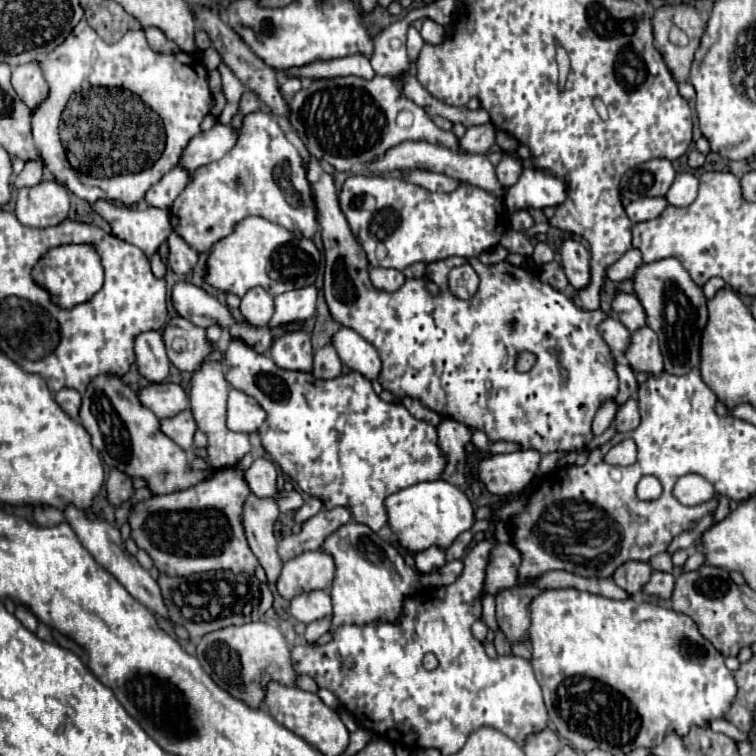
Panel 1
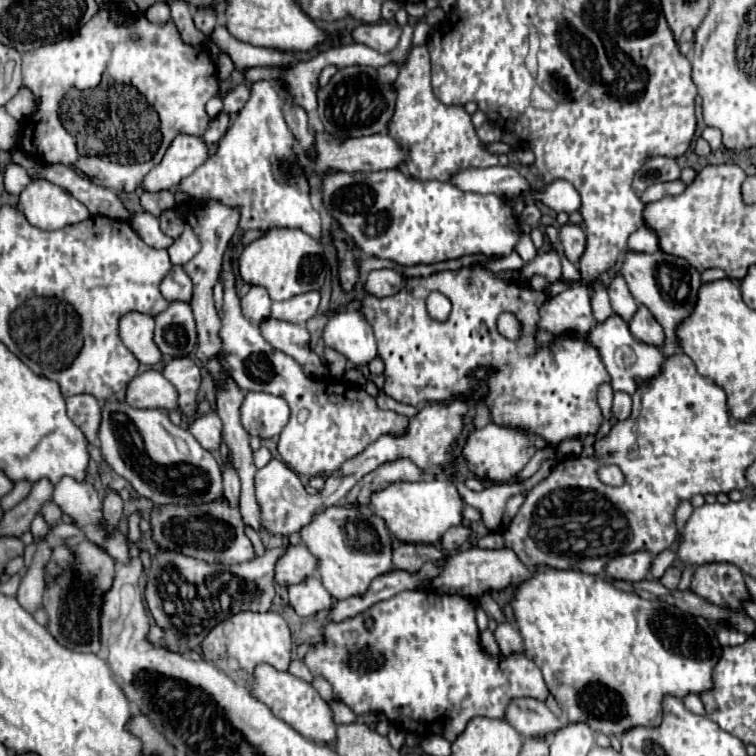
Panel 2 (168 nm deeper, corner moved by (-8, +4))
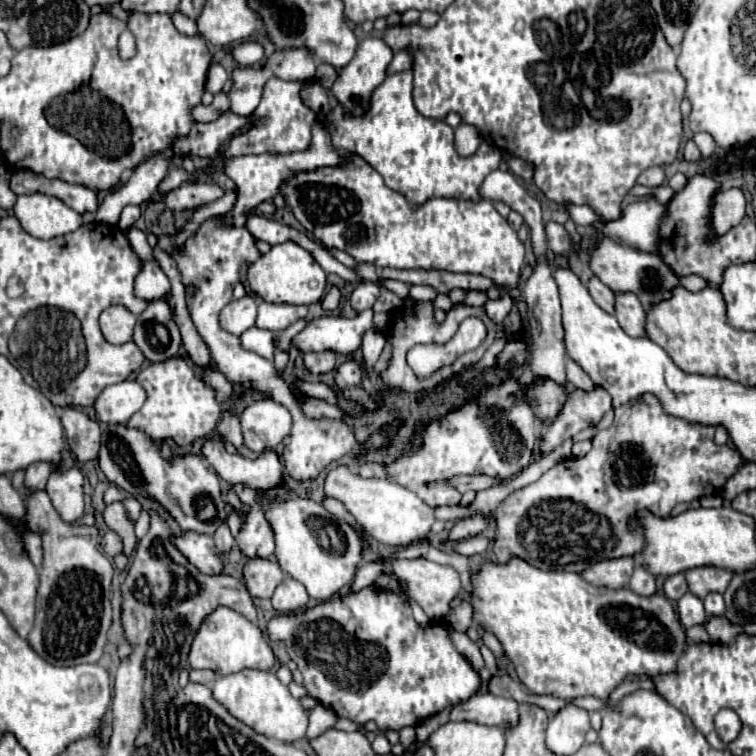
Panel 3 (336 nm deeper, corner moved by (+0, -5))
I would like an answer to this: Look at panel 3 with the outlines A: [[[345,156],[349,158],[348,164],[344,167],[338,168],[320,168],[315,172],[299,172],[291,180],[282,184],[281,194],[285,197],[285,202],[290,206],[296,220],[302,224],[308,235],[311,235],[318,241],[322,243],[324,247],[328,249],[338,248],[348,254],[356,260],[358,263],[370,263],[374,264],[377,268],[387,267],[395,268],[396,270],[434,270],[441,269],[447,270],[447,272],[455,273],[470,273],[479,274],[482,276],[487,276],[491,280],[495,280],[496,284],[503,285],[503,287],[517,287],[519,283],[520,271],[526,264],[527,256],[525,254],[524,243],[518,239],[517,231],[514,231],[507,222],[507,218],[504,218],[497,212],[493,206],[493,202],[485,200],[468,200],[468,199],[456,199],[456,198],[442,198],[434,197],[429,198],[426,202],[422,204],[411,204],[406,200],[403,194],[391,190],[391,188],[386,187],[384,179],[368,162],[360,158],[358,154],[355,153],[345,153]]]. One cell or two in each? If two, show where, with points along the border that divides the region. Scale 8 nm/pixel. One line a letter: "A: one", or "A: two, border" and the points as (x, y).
A: one

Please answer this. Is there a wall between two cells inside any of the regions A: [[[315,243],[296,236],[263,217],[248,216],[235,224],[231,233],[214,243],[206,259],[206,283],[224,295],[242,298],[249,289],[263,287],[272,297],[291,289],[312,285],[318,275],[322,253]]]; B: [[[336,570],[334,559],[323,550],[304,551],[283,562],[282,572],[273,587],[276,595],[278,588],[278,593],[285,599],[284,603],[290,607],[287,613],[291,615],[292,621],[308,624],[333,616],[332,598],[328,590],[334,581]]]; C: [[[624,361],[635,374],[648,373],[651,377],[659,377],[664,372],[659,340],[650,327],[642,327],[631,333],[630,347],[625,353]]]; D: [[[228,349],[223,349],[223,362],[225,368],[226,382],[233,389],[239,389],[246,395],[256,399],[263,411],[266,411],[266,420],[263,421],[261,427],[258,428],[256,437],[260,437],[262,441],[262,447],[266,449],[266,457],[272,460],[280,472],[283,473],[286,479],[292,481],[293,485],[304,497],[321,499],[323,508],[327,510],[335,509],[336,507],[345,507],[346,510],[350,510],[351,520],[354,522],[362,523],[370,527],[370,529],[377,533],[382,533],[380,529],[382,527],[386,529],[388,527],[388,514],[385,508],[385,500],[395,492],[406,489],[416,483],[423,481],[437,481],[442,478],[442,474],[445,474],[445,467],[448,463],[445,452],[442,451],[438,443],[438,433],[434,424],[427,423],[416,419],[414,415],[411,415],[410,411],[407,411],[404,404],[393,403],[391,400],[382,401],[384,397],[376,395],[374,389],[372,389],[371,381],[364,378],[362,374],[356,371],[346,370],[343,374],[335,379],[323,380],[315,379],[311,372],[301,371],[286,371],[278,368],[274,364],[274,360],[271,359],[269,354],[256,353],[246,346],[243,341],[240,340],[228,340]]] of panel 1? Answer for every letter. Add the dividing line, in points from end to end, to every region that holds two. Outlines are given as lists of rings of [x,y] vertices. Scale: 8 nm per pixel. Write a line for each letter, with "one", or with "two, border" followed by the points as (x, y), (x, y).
A: one
B: two, border (327, 591), (325, 589), (310, 590), (294, 596), (287, 604)
C: one
D: one

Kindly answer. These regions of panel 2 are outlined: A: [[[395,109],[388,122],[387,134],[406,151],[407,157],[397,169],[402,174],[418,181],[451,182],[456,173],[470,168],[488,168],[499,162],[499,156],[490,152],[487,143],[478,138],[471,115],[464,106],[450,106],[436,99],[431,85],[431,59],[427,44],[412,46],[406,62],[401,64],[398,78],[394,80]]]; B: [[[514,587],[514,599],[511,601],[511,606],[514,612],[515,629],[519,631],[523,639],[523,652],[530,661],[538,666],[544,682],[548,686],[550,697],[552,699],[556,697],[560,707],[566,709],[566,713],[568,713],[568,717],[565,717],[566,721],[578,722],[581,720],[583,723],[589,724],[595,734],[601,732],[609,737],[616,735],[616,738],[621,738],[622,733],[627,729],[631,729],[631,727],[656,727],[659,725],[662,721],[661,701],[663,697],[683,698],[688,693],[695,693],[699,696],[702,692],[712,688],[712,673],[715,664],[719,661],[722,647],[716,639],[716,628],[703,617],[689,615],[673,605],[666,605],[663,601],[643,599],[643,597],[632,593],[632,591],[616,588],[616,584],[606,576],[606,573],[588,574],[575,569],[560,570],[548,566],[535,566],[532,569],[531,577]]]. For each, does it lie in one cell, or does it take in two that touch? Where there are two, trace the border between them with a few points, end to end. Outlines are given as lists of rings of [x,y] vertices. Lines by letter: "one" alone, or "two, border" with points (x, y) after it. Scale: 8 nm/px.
A: one
B: one

